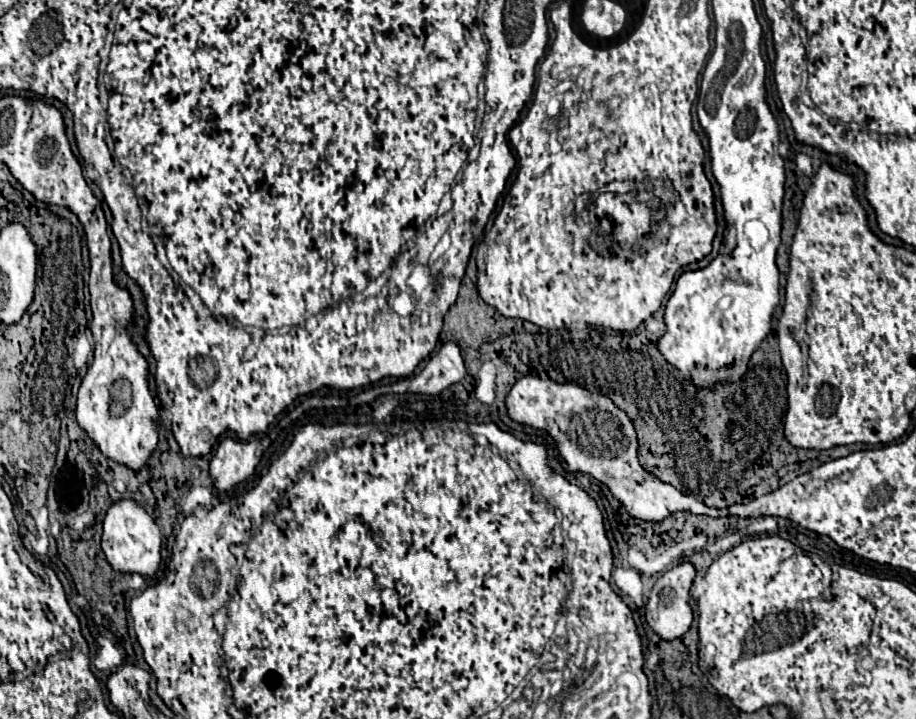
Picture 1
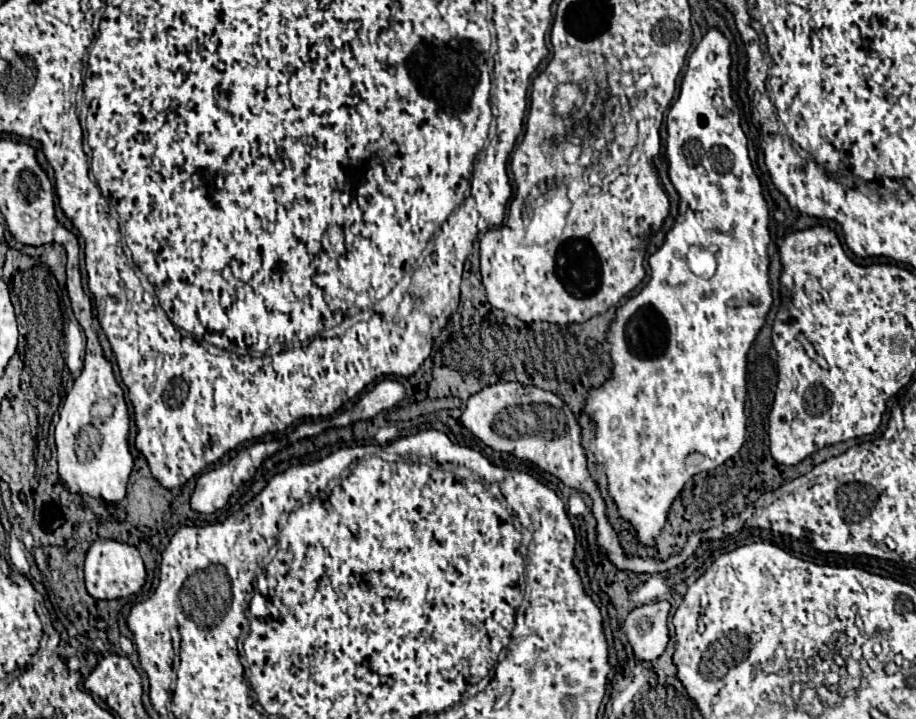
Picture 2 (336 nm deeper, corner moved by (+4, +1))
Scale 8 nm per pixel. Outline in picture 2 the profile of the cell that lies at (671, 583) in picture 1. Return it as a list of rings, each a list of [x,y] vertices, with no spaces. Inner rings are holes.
[[[660,600],[634,608],[624,626],[628,642],[640,660],[656,660],[668,646],[668,612],[670,602]]]

